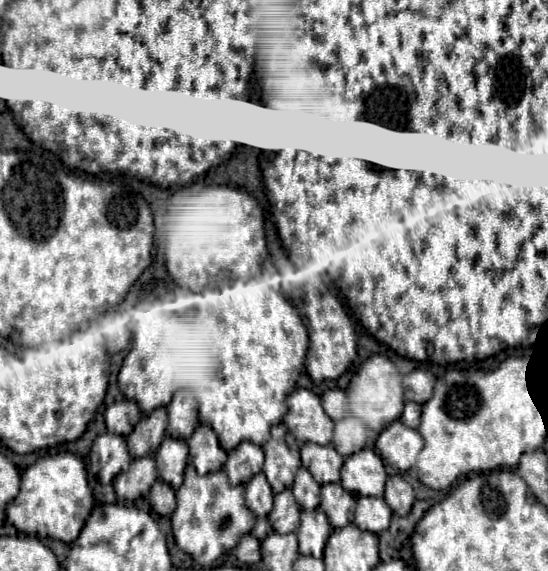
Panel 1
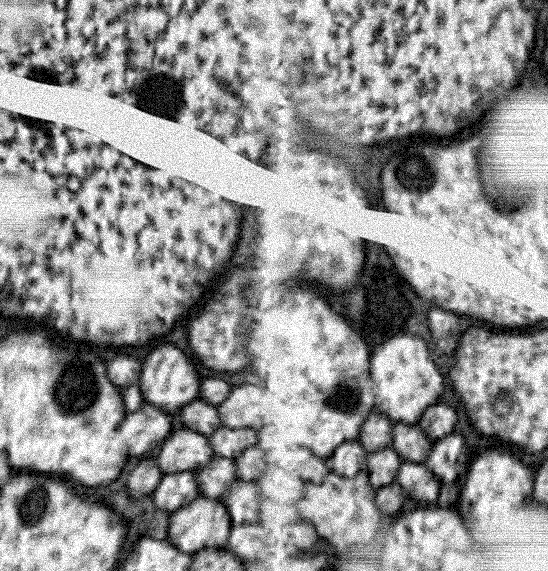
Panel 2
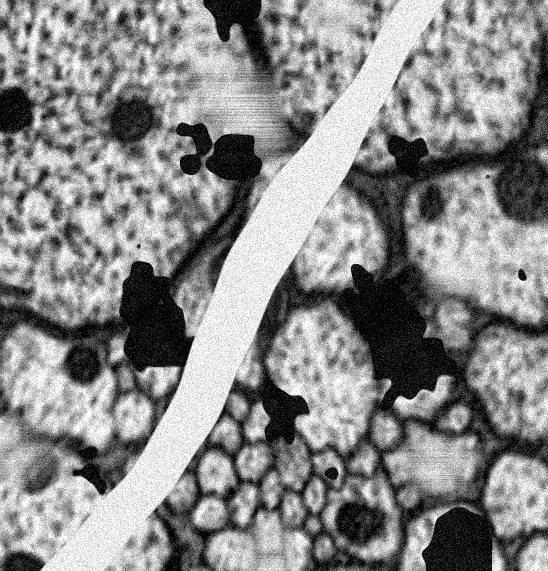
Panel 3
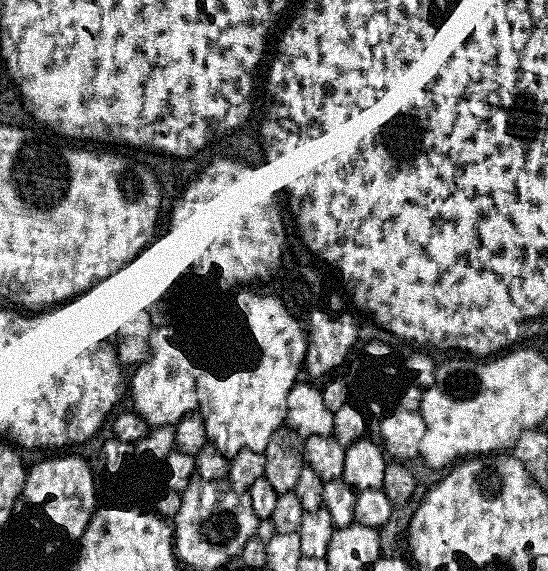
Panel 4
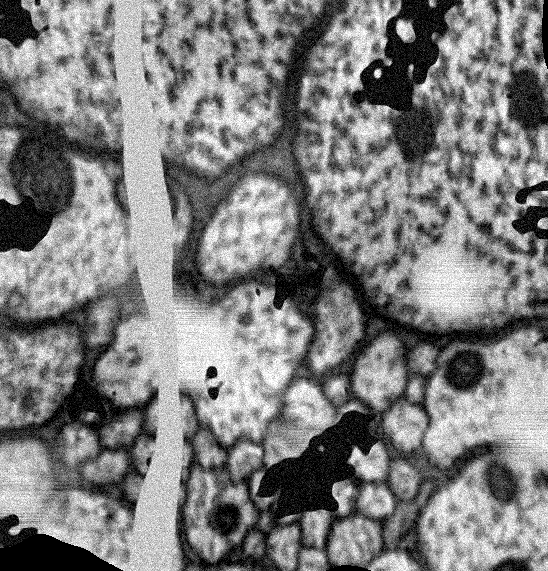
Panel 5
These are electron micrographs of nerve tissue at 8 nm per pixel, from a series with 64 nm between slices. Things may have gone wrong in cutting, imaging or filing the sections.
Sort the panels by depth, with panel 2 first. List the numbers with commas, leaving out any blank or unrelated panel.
2, 1, 5, 4, 3

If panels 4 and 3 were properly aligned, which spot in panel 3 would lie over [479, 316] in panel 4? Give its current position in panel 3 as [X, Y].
[64, 287]

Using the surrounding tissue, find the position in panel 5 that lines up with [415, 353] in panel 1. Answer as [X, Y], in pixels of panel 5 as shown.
[421, 325]

